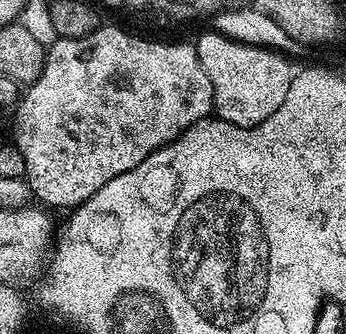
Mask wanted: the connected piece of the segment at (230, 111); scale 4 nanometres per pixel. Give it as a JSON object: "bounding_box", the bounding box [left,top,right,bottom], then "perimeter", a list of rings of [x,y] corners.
{"bounding_box":[195,29,295,127],"perimeter":[[[212,29],[206,31],[206,35],[195,39],[195,46],[199,61],[211,81],[213,111],[216,118],[231,121],[231,125],[240,127],[254,127],[267,121],[267,117],[271,117],[271,113],[275,113],[275,109],[279,109],[279,105],[283,105],[283,97],[287,97],[287,89],[291,89],[295,71],[294,68],[289,68],[290,60],[275,50],[241,44],[239,41],[229,40],[226,36],[218,35]]]}

